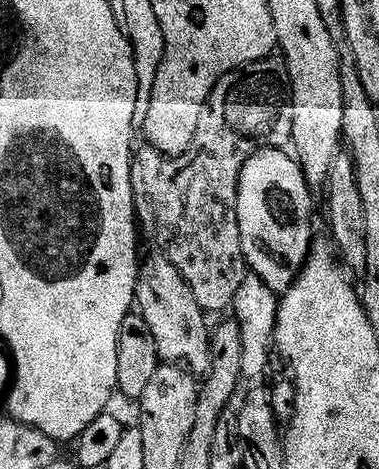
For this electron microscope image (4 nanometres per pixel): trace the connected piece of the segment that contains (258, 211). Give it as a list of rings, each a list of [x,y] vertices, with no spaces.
[[[262,148],[246,159],[237,191],[239,234],[248,271],[272,292],[284,294],[297,281],[314,247],[313,196],[300,164],[288,151]]]

